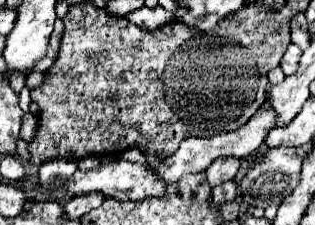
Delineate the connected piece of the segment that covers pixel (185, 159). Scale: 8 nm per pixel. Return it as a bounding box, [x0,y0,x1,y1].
[157,106,275,184]

